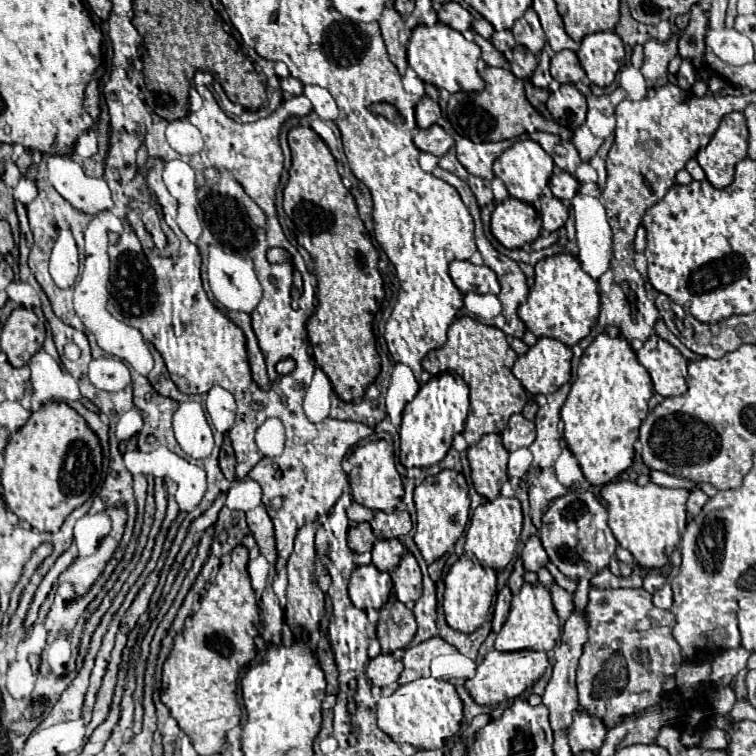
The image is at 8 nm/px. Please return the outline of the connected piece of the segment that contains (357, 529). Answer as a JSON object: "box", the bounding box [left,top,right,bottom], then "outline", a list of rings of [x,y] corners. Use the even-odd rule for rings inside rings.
{"box":[348,522,374,552],"outline":[[[360,522],[360,524],[354,524],[350,526],[348,530],[348,548],[352,552],[370,552],[372,546],[374,546],[374,534],[372,534],[372,528],[368,522]]]}

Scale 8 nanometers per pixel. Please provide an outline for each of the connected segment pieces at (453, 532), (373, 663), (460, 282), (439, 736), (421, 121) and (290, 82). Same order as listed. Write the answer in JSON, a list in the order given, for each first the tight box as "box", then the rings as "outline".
[{"box":[414,470,468,564],"outline":[[[442,470],[436,476],[428,476],[422,484],[414,490],[414,504],[416,504],[416,534],[414,542],[422,552],[426,564],[432,564],[448,550],[452,550],[454,542],[462,536],[466,522],[468,522],[468,484],[464,476],[456,470]]]},{"box":[366,654,402,686],"outline":[[[378,654],[366,666],[366,676],[372,680],[374,686],[388,686],[394,684],[402,672],[402,662],[396,660],[392,654]]]},{"box":[450,260,500,294],"outline":[[[454,260],[450,264],[450,278],[462,294],[466,294],[466,292],[498,294],[500,292],[496,274],[488,266],[474,266],[468,260],[464,260],[464,262]]]},{"box":[378,678,462,750],"outline":[[[418,678],[414,682],[402,684],[390,696],[378,698],[378,726],[396,744],[408,742],[416,750],[436,750],[442,748],[448,738],[460,730],[462,722],[462,700],[456,688],[446,680]]]},{"box":[416,96,440,128],"outline":[[[422,96],[422,100],[416,104],[416,124],[418,128],[430,128],[440,118],[440,106],[430,96]]]},{"box":[280,76,302,96],"outline":[[[288,76],[288,78],[280,80],[280,86],[282,86],[282,90],[284,90],[284,92],[288,92],[288,94],[292,94],[292,96],[302,94],[302,82],[300,82],[298,78]]]}]

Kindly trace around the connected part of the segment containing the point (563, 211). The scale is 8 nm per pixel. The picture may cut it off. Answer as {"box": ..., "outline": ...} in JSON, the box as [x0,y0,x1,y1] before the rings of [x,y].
{"box":[540,198,568,232],"outline":[[[540,198],[540,216],[542,216],[542,228],[546,232],[556,232],[564,226],[568,220],[568,208],[558,198]]]}

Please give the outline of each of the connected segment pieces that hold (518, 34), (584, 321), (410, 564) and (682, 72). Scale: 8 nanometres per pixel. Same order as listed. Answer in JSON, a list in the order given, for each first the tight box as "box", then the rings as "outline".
[{"box":[512,8,546,54],"outline":[[[528,8],[524,12],[522,18],[518,18],[512,26],[512,34],[516,38],[518,44],[524,44],[530,52],[534,54],[540,54],[540,50],[544,48],[546,44],[546,38],[544,38],[544,30],[540,26],[540,20],[538,20],[538,14]]]},{"box":[518,254,600,346],"outline":[[[554,254],[536,264],[536,284],[528,294],[528,300],[518,308],[518,314],[526,328],[542,338],[552,336],[566,346],[578,344],[586,338],[596,324],[600,314],[600,294],[598,282],[592,280],[582,268],[576,256],[572,254]]]},{"box":[394,552,422,606],"outline":[[[410,552],[402,556],[402,562],[396,568],[394,592],[398,600],[406,606],[412,606],[422,596],[422,572],[416,558]]]},{"box":[676,58,696,92],"outline":[[[688,58],[682,60],[682,66],[680,66],[676,78],[678,78],[678,86],[680,86],[684,92],[690,92],[690,86],[692,86],[694,80],[696,80],[696,68],[694,68],[692,60],[688,60]]]}]

